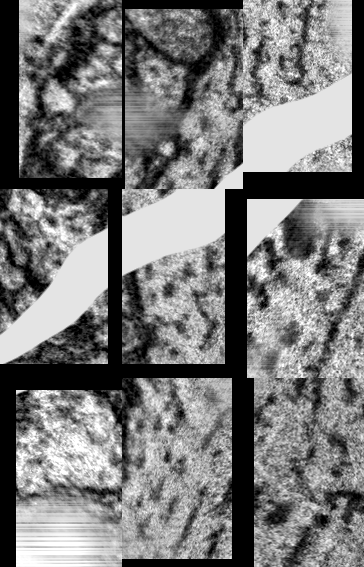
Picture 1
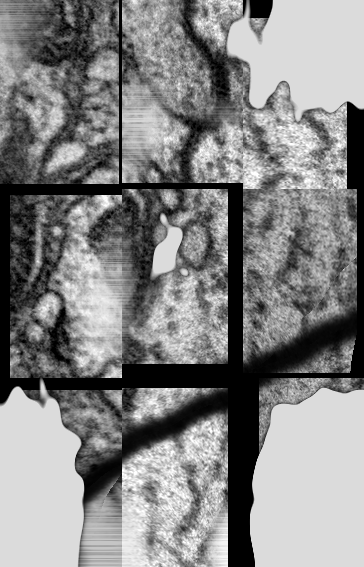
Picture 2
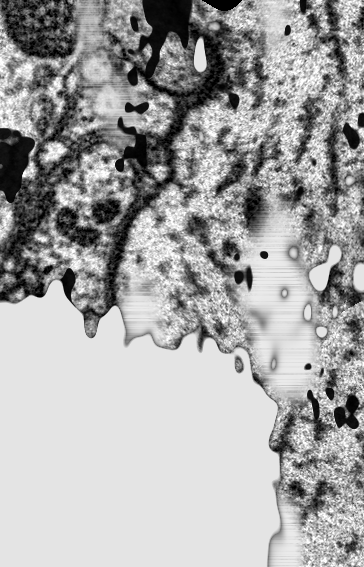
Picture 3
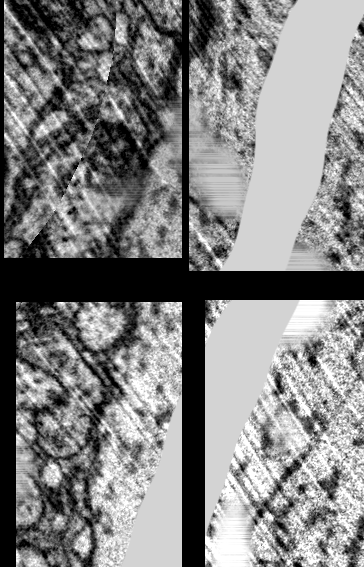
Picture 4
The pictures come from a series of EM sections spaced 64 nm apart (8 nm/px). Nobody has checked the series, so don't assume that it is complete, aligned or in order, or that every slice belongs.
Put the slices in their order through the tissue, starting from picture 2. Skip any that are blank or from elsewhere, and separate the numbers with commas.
2, 4, 3, 1

